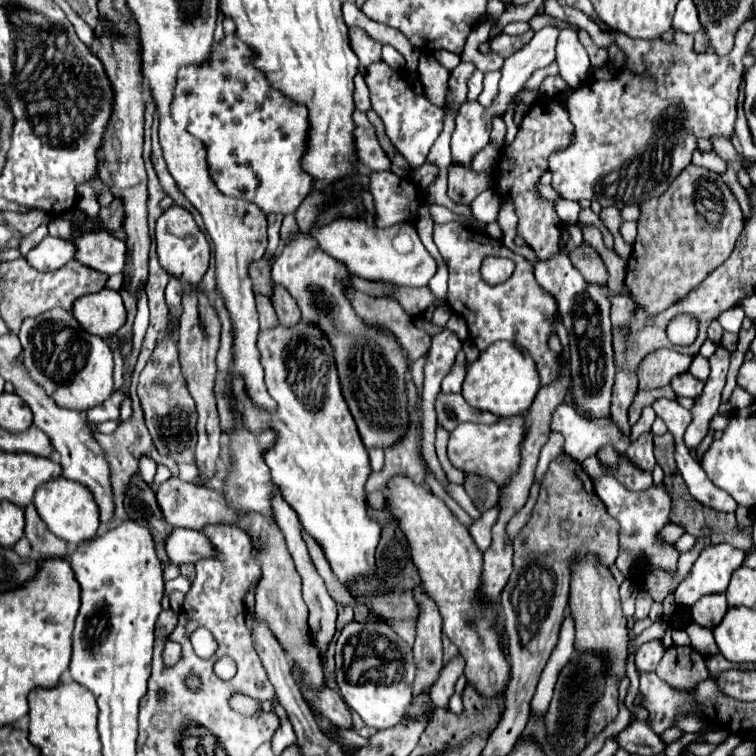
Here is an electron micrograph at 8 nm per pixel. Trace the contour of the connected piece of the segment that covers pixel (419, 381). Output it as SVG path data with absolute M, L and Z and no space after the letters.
M428 353L424 354L420 359L416 360L414 364L410 367L410 373L412 376L412 380L415 383L415 385L418 388L419 391L419 397L417 406L421 406L421 397L422 397L422 391L423 391L423 380L424 380L424 366L426 364L426 360L428 357Z

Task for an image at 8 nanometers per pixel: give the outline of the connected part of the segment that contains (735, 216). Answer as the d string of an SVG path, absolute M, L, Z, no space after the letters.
M692 164L686 166L662 196L640 204L638 238L626 272L630 296L650 316L664 312L728 260L742 226L740 206L720 174Z

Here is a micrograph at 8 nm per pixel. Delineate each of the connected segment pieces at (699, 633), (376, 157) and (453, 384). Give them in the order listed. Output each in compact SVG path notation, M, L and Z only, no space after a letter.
M692 624L692 626L686 628L686 632L688 632L690 640L692 640L692 648L698 650L700 654L704 654L704 656L710 654L710 656L714 656L714 654L718 652L718 646L716 646L716 642L714 642L712 630L702 628L702 626L698 626L698 624Z
M354 110L352 120L356 124L354 130L354 148L356 148L356 158L370 170L390 170L388 156L376 142L376 132L372 130L372 124L368 122L366 114L360 110Z
M452 364L450 372L443 379L441 389L446 393L460 393L466 376L466 364Z

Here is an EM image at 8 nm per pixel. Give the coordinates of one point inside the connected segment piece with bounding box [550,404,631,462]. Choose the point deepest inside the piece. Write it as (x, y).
(583, 438)

